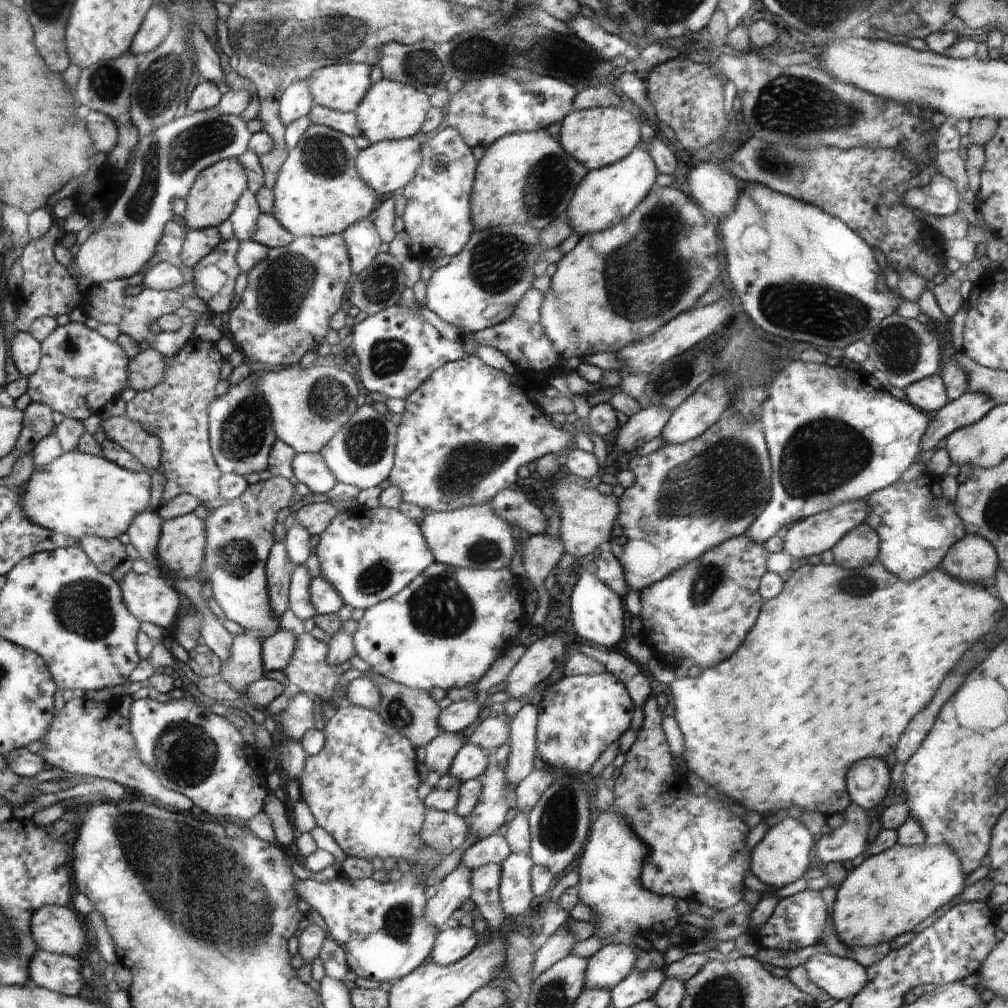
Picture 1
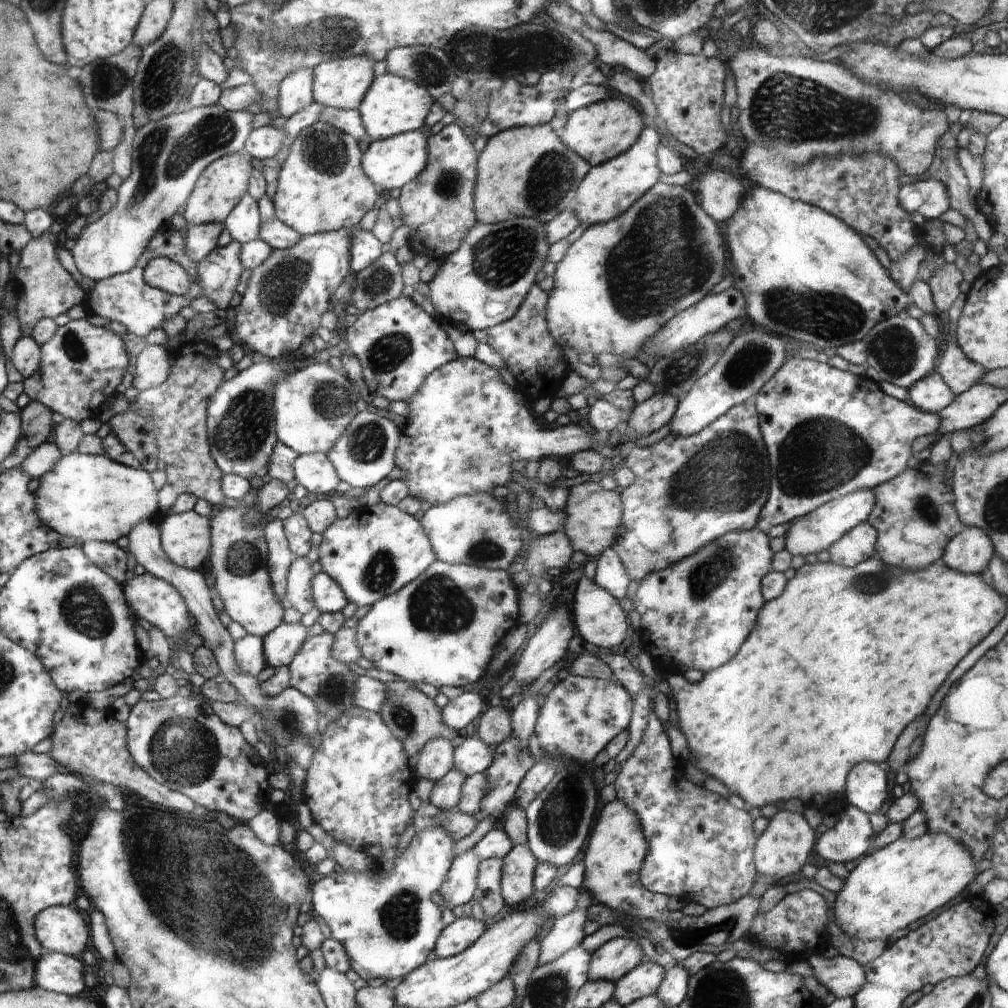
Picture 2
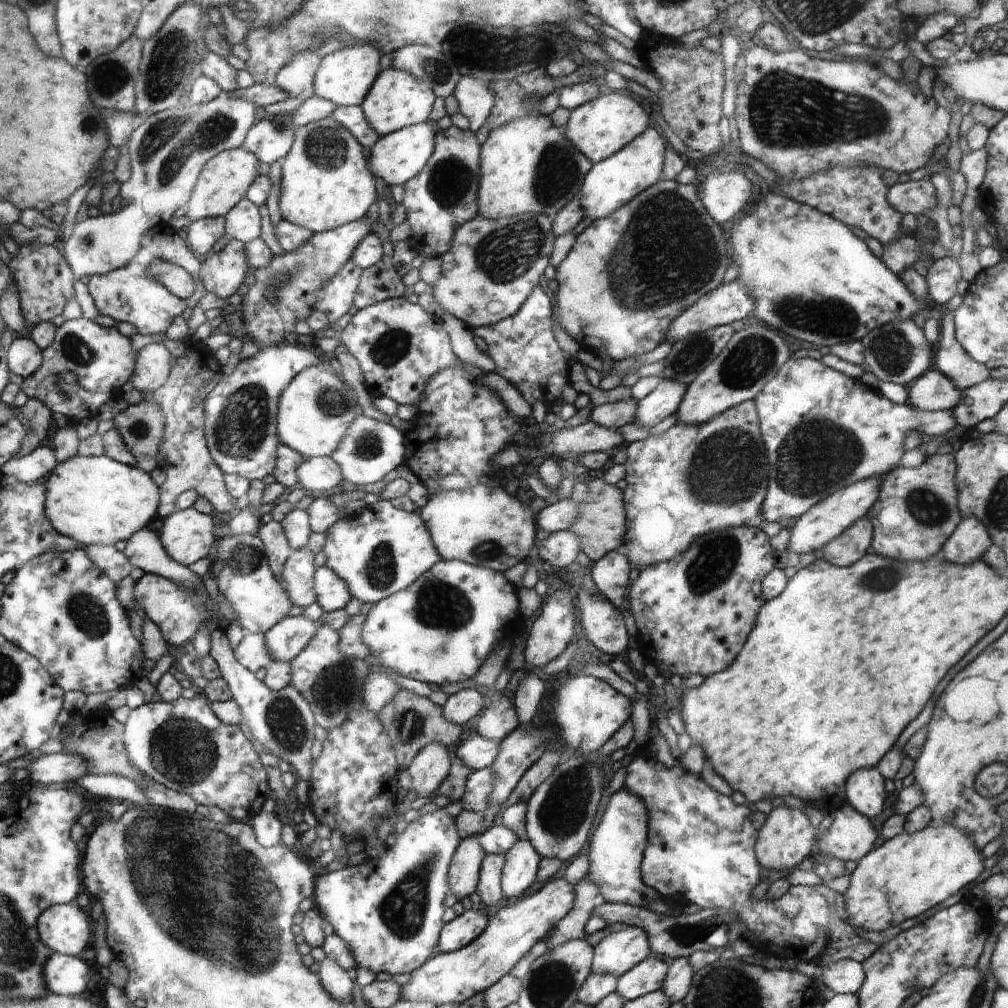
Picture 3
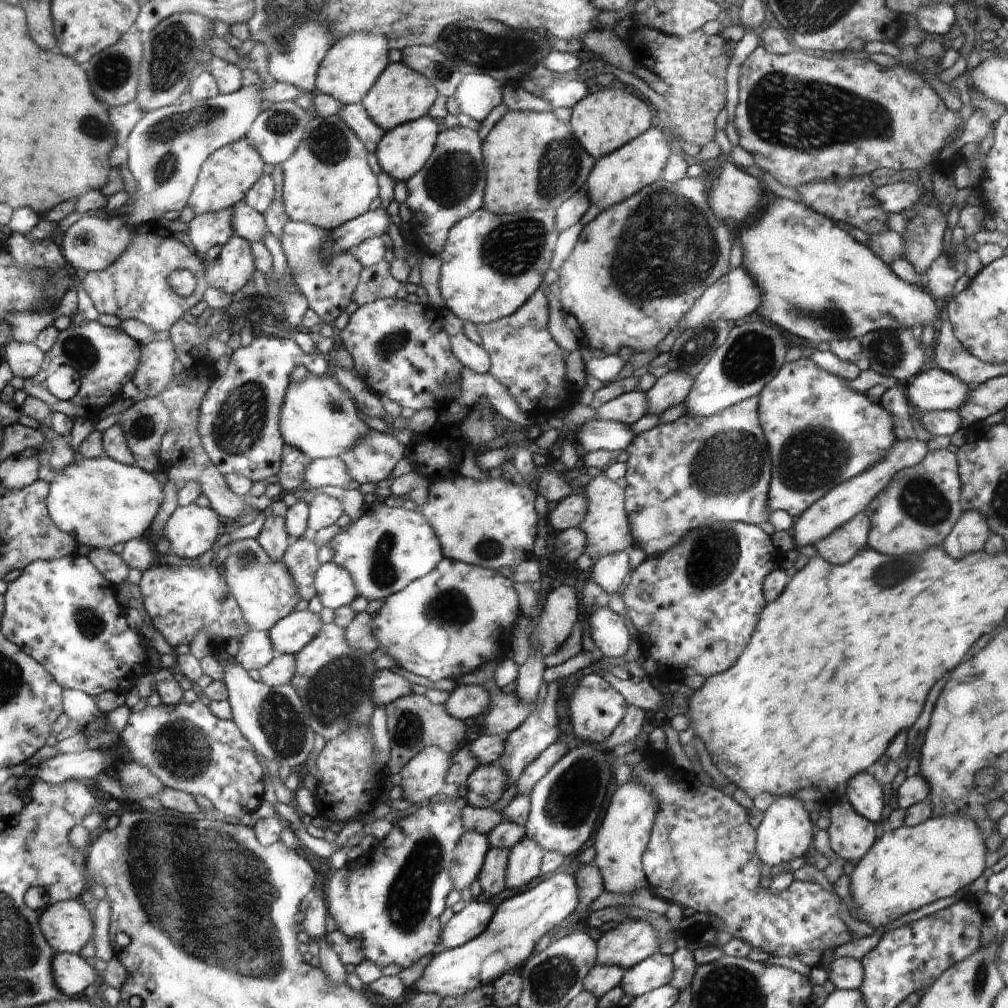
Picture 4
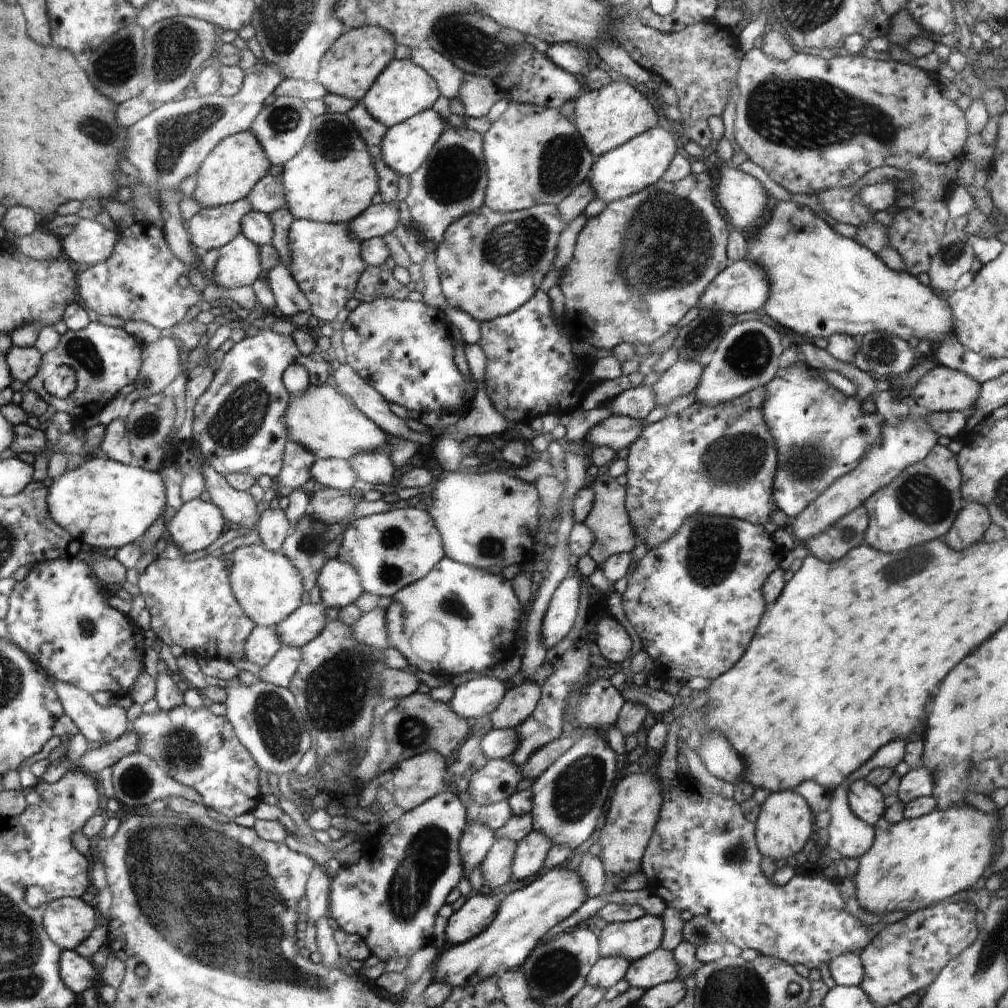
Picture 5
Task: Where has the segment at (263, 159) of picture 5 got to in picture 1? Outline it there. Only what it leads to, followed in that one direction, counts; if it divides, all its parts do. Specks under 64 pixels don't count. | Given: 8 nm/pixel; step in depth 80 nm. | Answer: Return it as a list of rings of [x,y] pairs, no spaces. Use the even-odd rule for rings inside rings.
[[[222,159],[210,165],[204,172],[198,174],[188,196],[184,198],[186,206],[181,220],[186,229],[205,229],[220,226],[222,222],[232,216],[233,210],[237,208],[238,200],[246,189],[247,176],[238,159]]]

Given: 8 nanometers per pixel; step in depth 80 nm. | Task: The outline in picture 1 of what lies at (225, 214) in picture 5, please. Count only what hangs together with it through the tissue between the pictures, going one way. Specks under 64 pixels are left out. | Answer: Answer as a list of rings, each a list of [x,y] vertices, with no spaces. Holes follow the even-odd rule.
[[[217,227],[187,230],[181,250],[183,263],[193,269],[196,263],[212,252],[221,241],[222,237]]]

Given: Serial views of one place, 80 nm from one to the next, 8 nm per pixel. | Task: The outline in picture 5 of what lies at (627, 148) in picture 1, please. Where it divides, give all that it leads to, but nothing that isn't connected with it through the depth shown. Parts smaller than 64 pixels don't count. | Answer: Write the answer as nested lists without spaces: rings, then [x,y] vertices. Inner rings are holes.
[[[626,80],[611,81],[610,84],[598,90],[588,90],[577,98],[572,121],[585,139],[585,145],[596,157],[601,157],[612,149],[624,145],[640,133],[659,126],[658,114],[654,112],[650,102],[640,92],[636,92],[632,86],[628,86]]]

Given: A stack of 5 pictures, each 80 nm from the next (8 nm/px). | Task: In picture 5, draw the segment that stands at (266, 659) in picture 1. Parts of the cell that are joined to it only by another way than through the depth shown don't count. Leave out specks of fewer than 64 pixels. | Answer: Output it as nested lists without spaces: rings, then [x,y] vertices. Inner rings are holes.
[[[322,602],[318,605],[301,604],[296,612],[274,627],[280,635],[282,646],[301,649],[317,637],[327,623],[325,610]]]

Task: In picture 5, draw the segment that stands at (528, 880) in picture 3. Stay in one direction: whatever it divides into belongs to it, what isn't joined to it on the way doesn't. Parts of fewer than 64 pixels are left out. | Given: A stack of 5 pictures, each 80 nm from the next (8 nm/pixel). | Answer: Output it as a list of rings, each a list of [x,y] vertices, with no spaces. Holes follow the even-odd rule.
[[[532,830],[515,845],[509,880],[520,884],[542,870],[554,844],[548,835]]]

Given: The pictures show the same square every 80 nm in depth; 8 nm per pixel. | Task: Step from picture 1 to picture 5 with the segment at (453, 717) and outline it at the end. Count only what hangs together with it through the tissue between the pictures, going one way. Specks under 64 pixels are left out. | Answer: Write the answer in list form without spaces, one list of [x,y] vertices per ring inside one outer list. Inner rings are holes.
[[[486,676],[462,678],[456,681],[454,695],[448,704],[464,718],[480,718],[492,712],[503,697],[507,684]]]

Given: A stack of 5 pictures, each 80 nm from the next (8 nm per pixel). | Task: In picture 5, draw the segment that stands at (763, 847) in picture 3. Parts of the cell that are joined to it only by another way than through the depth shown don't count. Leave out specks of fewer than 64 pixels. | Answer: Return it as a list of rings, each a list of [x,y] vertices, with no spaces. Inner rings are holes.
[[[796,790],[771,792],[757,819],[757,841],[762,854],[776,862],[780,858],[790,861],[790,856],[802,852],[802,846],[812,834],[812,812],[808,805]]]

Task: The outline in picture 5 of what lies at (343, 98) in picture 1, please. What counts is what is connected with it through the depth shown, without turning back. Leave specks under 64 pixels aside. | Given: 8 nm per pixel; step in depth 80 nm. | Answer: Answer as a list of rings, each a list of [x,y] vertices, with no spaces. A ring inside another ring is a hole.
[[[366,25],[348,29],[337,38],[336,44],[325,54],[315,81],[322,85],[328,93],[340,95],[356,102],[361,101],[378,75],[395,58],[396,45],[394,35],[382,27]]]

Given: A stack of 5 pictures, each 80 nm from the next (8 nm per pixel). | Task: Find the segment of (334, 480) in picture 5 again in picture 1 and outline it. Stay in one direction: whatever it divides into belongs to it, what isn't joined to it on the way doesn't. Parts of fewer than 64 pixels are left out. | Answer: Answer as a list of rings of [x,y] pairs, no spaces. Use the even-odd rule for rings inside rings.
[[[297,453],[293,458],[295,481],[306,484],[312,492],[326,494],[337,483],[336,477],[318,453]]]

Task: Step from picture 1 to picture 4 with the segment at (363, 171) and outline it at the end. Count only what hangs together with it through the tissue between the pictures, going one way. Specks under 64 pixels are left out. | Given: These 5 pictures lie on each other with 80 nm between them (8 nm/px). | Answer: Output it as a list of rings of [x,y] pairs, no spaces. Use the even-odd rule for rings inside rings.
[[[426,115],[385,132],[373,154],[376,167],[380,172],[390,175],[390,178],[396,183],[408,181],[410,177],[424,168],[426,161],[432,156],[433,150],[436,148],[438,133],[442,127],[441,121]]]

